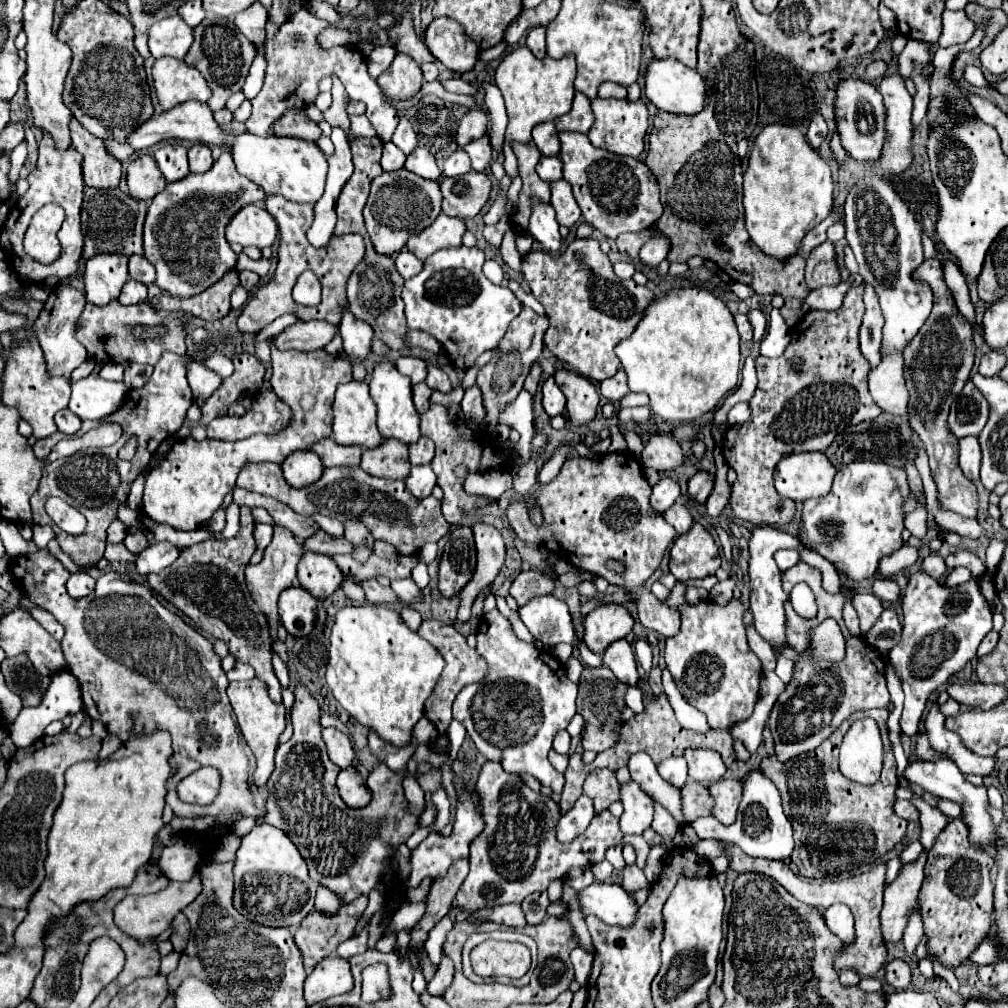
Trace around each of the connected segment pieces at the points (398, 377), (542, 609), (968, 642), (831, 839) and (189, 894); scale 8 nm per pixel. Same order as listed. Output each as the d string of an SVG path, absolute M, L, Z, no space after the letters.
M384 360L376 364L368 386L370 396L378 408L378 430L382 438L396 438L404 444L414 444L420 438L420 414L412 402L412 384L408 382L408 376L400 374L392 362Z
M538 596L520 606L518 612L530 634L544 646L556 646L560 642L574 644L576 636L572 616L564 600L554 596Z
M914 572L904 588L902 612L902 642L890 650L888 658L898 680L904 684L906 694L900 728L906 736L914 736L918 732L928 696L976 656L982 638L992 630L992 610L980 592L978 578L948 588L926 572Z
M868 710L866 714L878 722L884 748L882 776L872 786L862 786L854 780L848 780L838 770L838 748L842 736L848 732L852 722L864 718L864 712L852 714L816 750L798 754L788 762L778 762L774 756L764 758L760 762L760 772L776 784L782 796L784 814L794 826L796 848L790 858L800 868L800 876L804 878L828 880L874 864L880 856L900 844L906 832L908 820L896 816L894 812L894 792L898 788L898 774L886 726L888 710Z
M196 874L190 882L170 882L166 890L152 894L152 896L128 896L114 908L116 926L120 926L120 930L124 930L126 934L134 936L140 942L148 938L156 938L168 928L172 918L200 894L200 890L202 890L200 874Z

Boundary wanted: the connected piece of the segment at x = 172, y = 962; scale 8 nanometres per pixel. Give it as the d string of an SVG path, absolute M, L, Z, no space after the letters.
M170 952L168 956L164 956L162 966L160 966L160 974L170 974L178 966L178 958L180 958L178 952Z

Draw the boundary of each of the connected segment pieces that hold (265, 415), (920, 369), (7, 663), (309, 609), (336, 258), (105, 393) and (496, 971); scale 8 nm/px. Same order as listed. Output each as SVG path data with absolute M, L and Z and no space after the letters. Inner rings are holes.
M262 390L254 396L252 408L244 416L214 418L208 426L208 438L236 442L256 432L278 434L284 428L288 428L290 420L292 420L290 406L282 402L272 390Z
M938 258L924 260L924 264L916 270L914 278L920 278L932 286L934 308L916 338L908 344L908 350L904 350L904 376L910 392L910 426L920 436L930 456L930 468L938 486L938 500L942 508L974 518L978 510L978 492L958 466L958 440L950 432L946 422L950 404L954 402L956 394L962 392L974 366L972 328L956 308L954 296L944 282L944 266Z
M24 656L6 658L2 662L2 674L6 678L6 686L22 698L24 706L36 706L50 682L50 678L40 676L32 662L28 662Z
M290 586L288 590L284 590L278 600L278 612L286 632L296 638L308 636L314 628L316 604L318 600L302 586Z
M276 194L266 198L266 210L276 218L280 226L280 246L278 246L278 266L274 276L256 288L252 298L246 302L242 314L238 316L238 332L244 334L256 334L270 322L274 322L282 314L294 314L300 320L328 320L328 322L340 322L342 312L348 308L346 298L346 282L354 268L364 260L364 240L358 234L346 234L346 236L332 236L332 242L324 250L316 250L308 238L306 232L312 226L314 218L314 206L304 206L296 202L288 202ZM304 270L312 270L320 284L322 284L322 302L314 308L306 308L294 302L292 288L298 280L298 276Z
M90 374L72 384L68 408L82 420L98 420L120 408L128 388L122 382L108 382Z
M486 940L470 952L472 968L482 978L520 978L530 970L530 950L520 942Z

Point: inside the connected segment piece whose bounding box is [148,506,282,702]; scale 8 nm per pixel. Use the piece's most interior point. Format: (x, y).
(207, 583)

